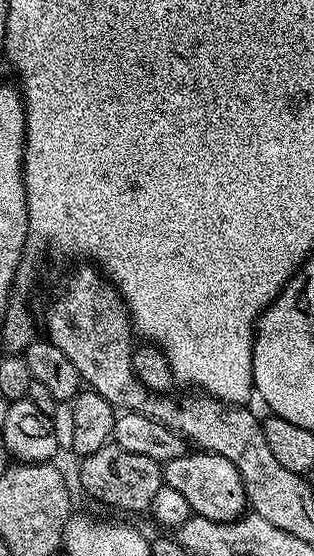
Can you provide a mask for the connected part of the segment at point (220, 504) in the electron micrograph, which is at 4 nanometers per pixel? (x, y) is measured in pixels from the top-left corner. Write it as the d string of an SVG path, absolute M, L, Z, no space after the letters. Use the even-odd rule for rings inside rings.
M187 451L179 459L171 459L163 465L164 484L175 487L183 499L187 499L190 514L212 521L235 521L247 509L245 484L231 459L218 453Z

